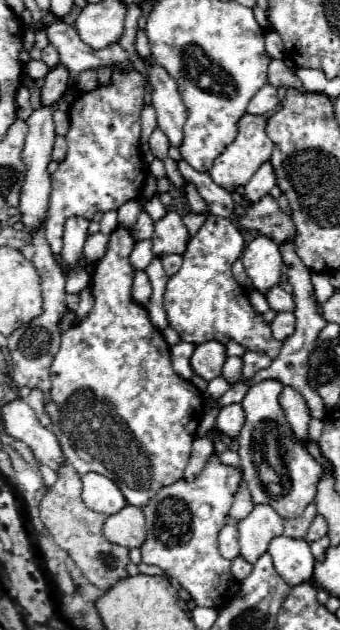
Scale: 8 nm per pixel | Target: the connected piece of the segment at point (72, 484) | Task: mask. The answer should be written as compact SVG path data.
M63 463L57 469L57 481L53 487L47 489L45 497L41 499L39 513L53 541L69 553L69 557L93 585L105 591L109 589L109 585L113 585L113 581L127 577L125 565L129 563L129 549L115 545L103 537L101 525L105 523L105 515L85 507L85 503L81 501L81 477L69 463Z

